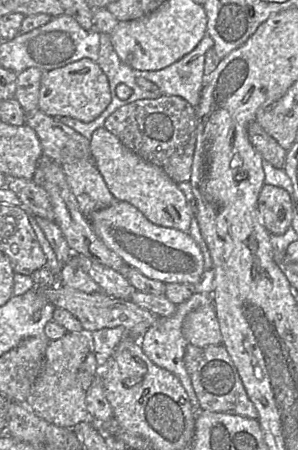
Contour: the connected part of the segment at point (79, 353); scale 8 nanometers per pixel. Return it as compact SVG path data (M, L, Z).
M67 332L60 339L49 341L41 371L26 400L35 414L59 427L75 427L89 419L86 391L83 390L78 372L86 356L92 351L92 332Z

